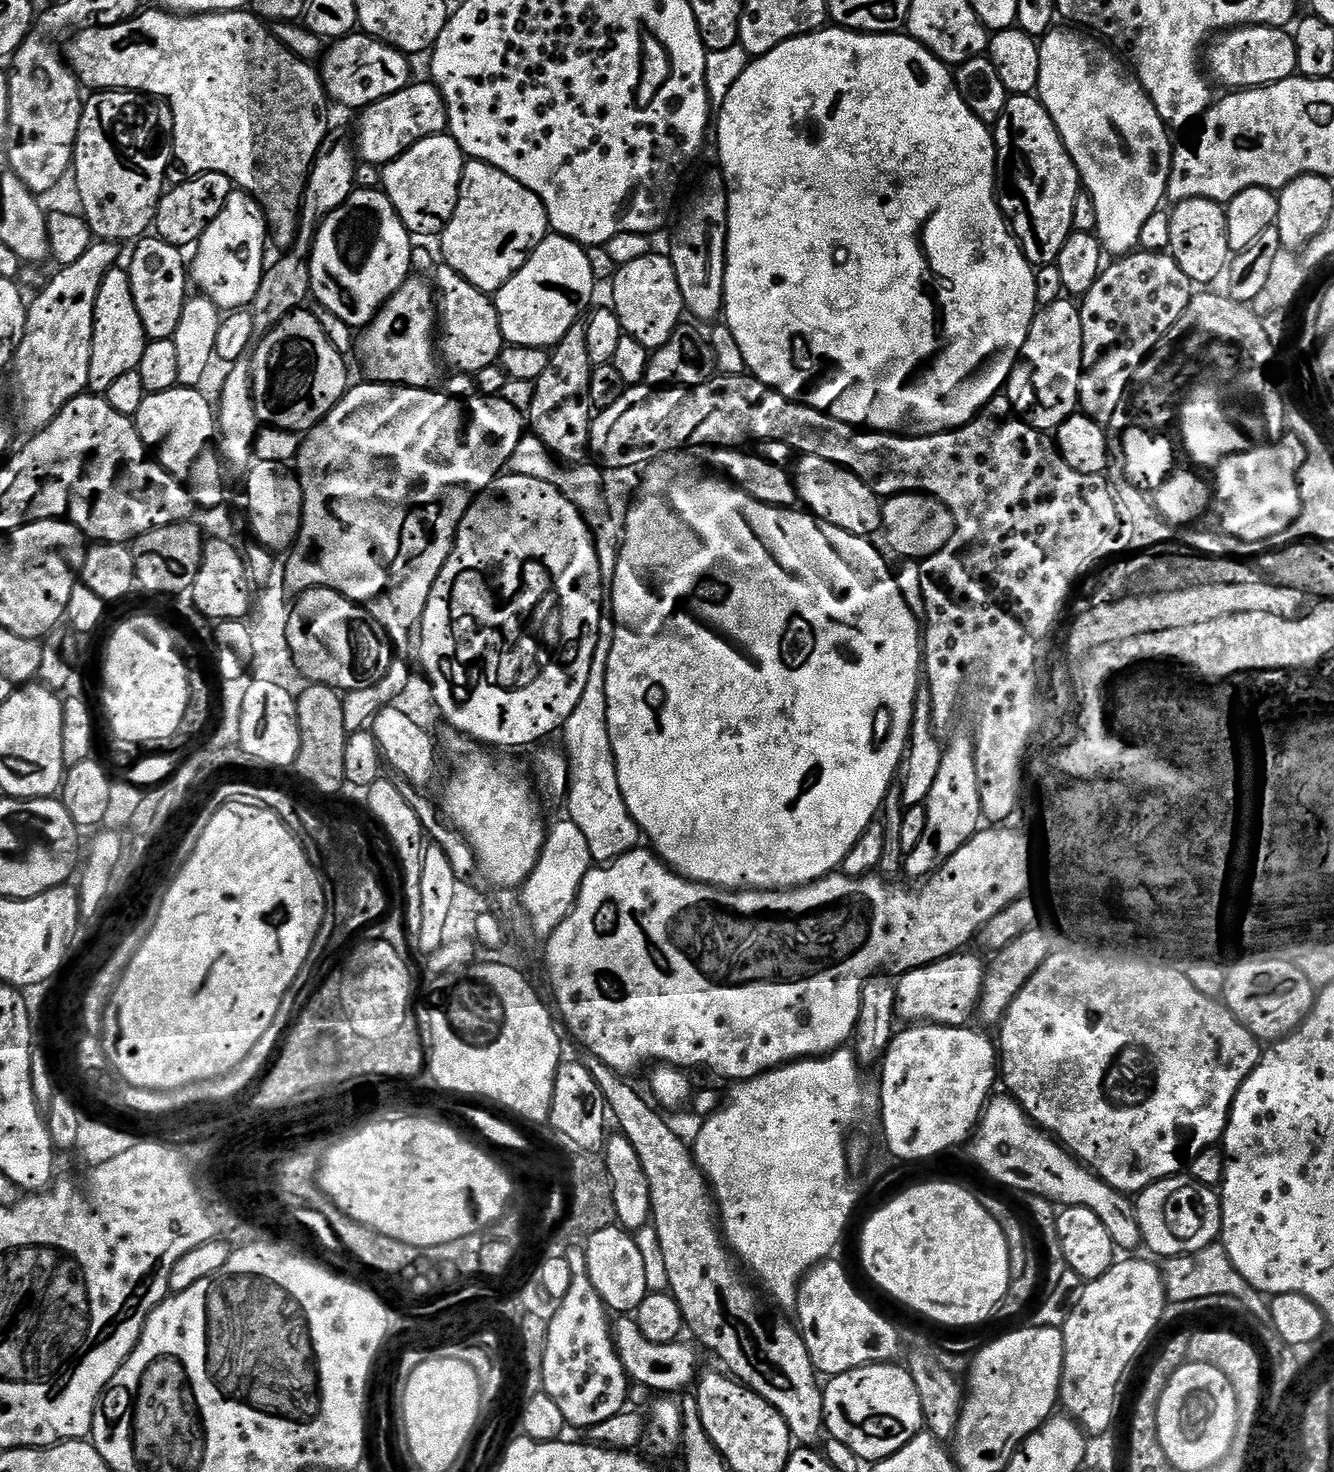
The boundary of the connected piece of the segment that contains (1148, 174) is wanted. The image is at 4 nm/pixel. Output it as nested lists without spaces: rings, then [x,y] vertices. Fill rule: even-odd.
[[[1072,26],[1064,27],[1068,28],[1053,27],[1039,41],[1040,69],[1038,70],[1038,86],[1036,87],[1035,95],[1038,97],[1040,103],[1043,104],[1044,109],[1050,114],[1050,118],[1054,122],[1056,129],[1060,131],[1062,142],[1070,154],[1074,166],[1080,172],[1083,191],[1090,193],[1094,198],[1094,210],[1098,213],[1098,226],[1095,233],[1100,237],[1100,242],[1104,246],[1105,253],[1119,258],[1128,255],[1129,252],[1133,251],[1139,245],[1142,225],[1149,220],[1150,214],[1161,211],[1163,204],[1160,203],[1165,203],[1168,195],[1168,175],[1172,169],[1174,140],[1168,137],[1170,135],[1168,125],[1165,124],[1164,119],[1158,114],[1154,102],[1146,94],[1146,90],[1140,84],[1140,79],[1136,77],[1136,73],[1132,71],[1131,67],[1107,43],[1101,42],[1095,35],[1085,34],[1083,31],[1077,30]]]

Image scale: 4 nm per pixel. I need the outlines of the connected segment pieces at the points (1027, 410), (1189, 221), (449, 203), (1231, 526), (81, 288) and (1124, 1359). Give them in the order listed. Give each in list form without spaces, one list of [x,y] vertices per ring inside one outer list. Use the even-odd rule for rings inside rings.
[[[1068,298],[1043,305],[1032,320],[1026,346],[1022,346],[1020,358],[1006,385],[1013,412],[1039,432],[1051,433],[1077,411],[1081,370],[1082,318],[1079,307]]]
[[[1206,198],[1177,200],[1170,212],[1170,242],[1167,251],[1182,266],[1182,274],[1196,286],[1212,286],[1216,279],[1225,275],[1230,264],[1226,218],[1223,203]]]
[[[441,134],[418,142],[397,160],[383,165],[382,191],[390,198],[394,210],[413,237],[439,237],[450,218],[454,218],[465,163],[464,151],[458,146],[456,139],[450,134]]]
[[[1291,434],[1285,435],[1282,442],[1272,442],[1267,446],[1269,448],[1252,446],[1247,452],[1234,453],[1214,468],[1214,508],[1216,504],[1225,536],[1246,542],[1267,542],[1301,519],[1299,475],[1304,464],[1304,447]],[[1247,460],[1248,468],[1244,468]]]
[[[94,242],[78,258],[78,262],[65,264],[59,269],[60,273],[37,294],[31,297],[27,305],[28,317],[22,342],[16,351],[16,359],[10,365],[12,384],[16,387],[16,396],[11,397],[10,408],[14,413],[17,425],[29,428],[29,433],[35,434],[45,428],[66,406],[66,402],[75,396],[85,395],[90,374],[90,354],[92,353],[92,335],[94,334],[94,306],[98,298],[98,286],[102,286],[102,278],[111,268],[117,267],[121,245],[116,242]]]
[[[1117,1259],[1106,1274],[1097,1280],[1089,1280],[1078,1293],[1080,1301],[1071,1305],[1071,1312],[1062,1327],[1064,1334],[1064,1369],[1060,1379],[1059,1403],[1063,1411],[1071,1416],[1085,1433],[1107,1432],[1116,1420],[1116,1399],[1120,1396],[1120,1383],[1136,1355],[1148,1344],[1156,1327],[1164,1320],[1164,1274],[1148,1260]]]

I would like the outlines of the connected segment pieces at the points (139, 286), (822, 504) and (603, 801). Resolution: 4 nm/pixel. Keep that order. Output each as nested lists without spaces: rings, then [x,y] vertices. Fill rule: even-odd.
[[[155,234],[135,241],[133,248],[136,249],[132,252],[132,261],[126,264],[126,271],[134,294],[134,306],[138,306],[138,318],[142,318],[149,341],[171,340],[178,330],[178,322],[182,322],[184,303],[190,295],[190,268],[185,253]]]
[[[800,456],[794,464],[794,479],[796,481],[796,494],[799,503],[817,520],[822,520],[826,524],[833,524],[842,530],[846,530],[855,536],[872,538],[881,531],[884,523],[884,513],[882,511],[881,497],[866,486],[866,482],[858,479],[853,472],[848,472],[842,466],[834,462],[826,462],[826,458],[814,458],[813,456]]]
[[[606,608],[602,618],[599,620],[599,640],[595,646],[594,662],[591,663],[589,681],[579,699],[578,706],[574,708],[574,713],[567,719],[560,731],[562,738],[562,748],[568,758],[571,770],[571,782],[568,787],[568,795],[564,806],[567,806],[567,817],[574,821],[582,834],[586,837],[586,842],[590,846],[593,861],[600,864],[609,863],[624,853],[628,853],[639,847],[642,840],[642,833],[637,823],[634,822],[625,799],[621,796],[621,788],[618,786],[617,768],[614,762],[613,748],[610,746],[609,726],[606,722],[606,664],[609,662],[610,649],[613,646],[614,622],[611,609]]]

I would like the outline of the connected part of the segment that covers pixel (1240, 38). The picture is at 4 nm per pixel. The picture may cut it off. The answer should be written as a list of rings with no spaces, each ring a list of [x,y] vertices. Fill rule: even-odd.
[[[1266,24],[1241,26],[1225,31],[1219,37],[1221,40],[1207,49],[1207,67],[1210,72],[1212,67],[1211,75],[1213,77],[1216,75],[1228,90],[1261,88],[1267,84],[1282,82],[1286,78],[1297,75],[1298,72],[1296,42],[1289,33],[1288,36],[1286,33],[1284,28],[1270,28]]]

